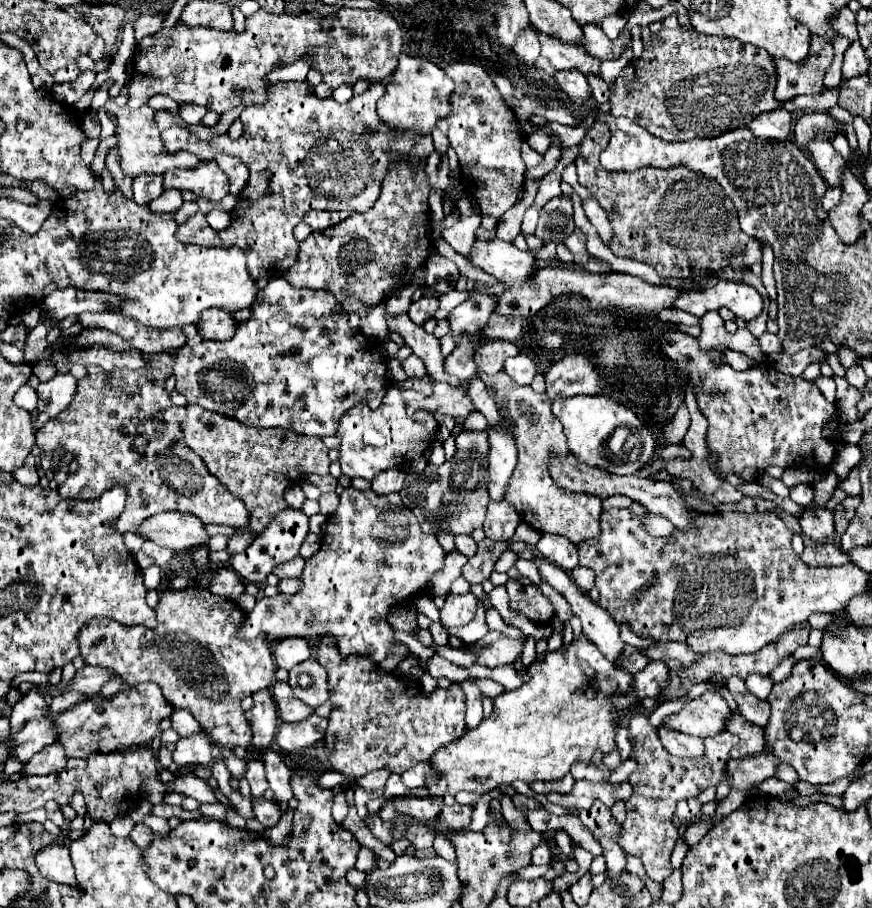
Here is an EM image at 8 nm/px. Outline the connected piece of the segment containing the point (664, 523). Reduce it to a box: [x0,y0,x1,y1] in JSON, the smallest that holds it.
[644,516,676,536]

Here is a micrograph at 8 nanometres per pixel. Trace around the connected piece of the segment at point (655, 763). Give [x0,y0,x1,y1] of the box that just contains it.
[622,712,738,882]

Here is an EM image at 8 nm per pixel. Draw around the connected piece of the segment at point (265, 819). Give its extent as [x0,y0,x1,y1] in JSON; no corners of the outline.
[252,798,282,828]

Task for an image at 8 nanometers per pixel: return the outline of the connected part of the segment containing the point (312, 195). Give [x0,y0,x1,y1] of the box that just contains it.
[176,81,434,280]

